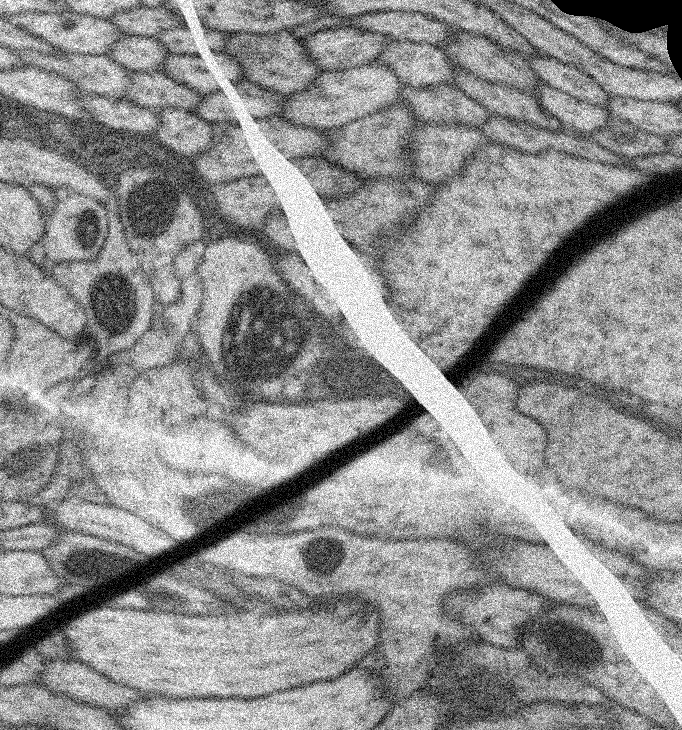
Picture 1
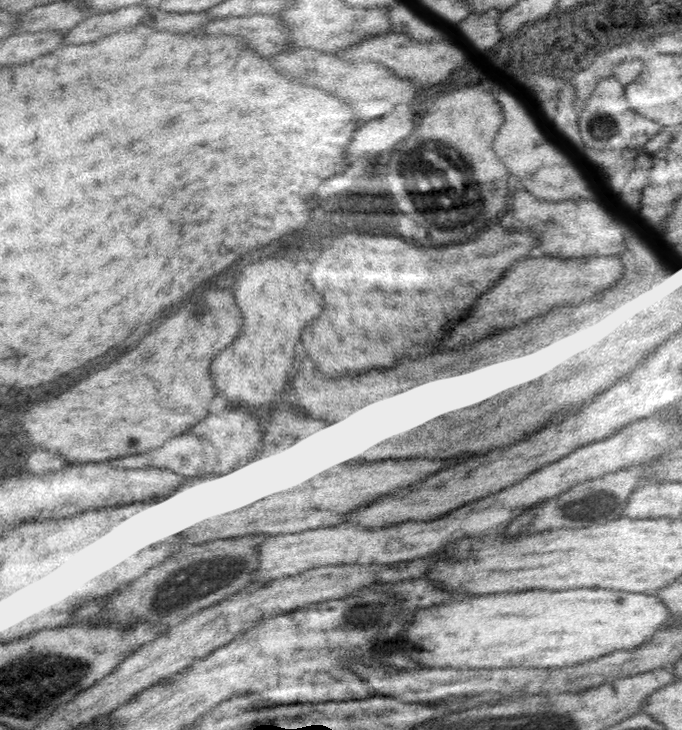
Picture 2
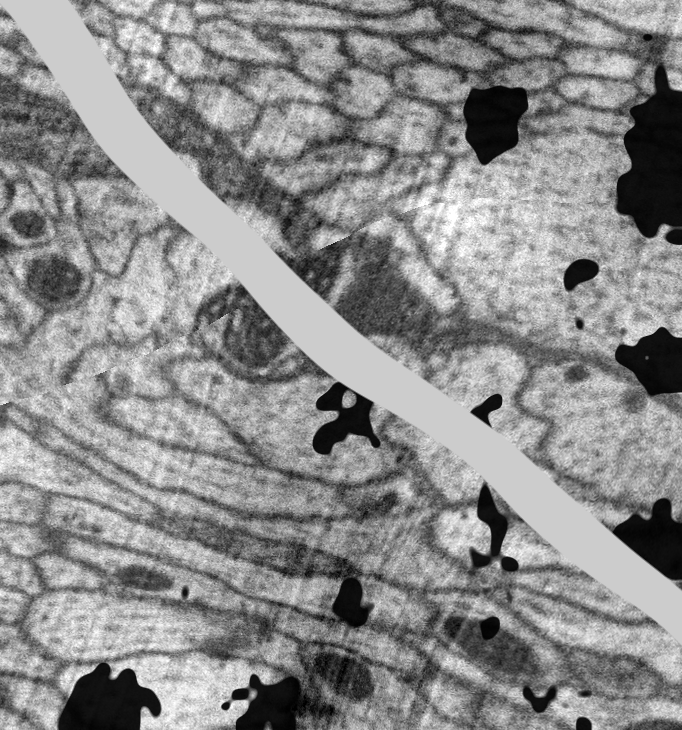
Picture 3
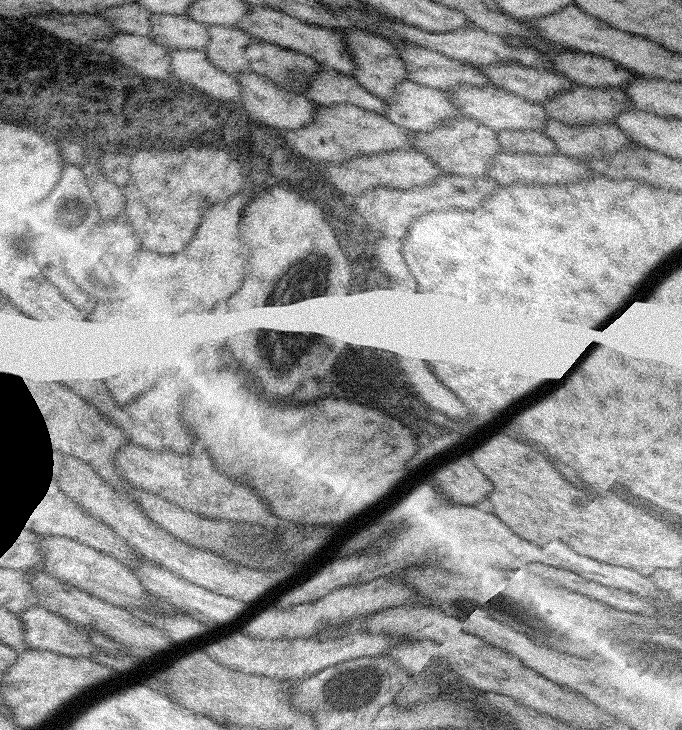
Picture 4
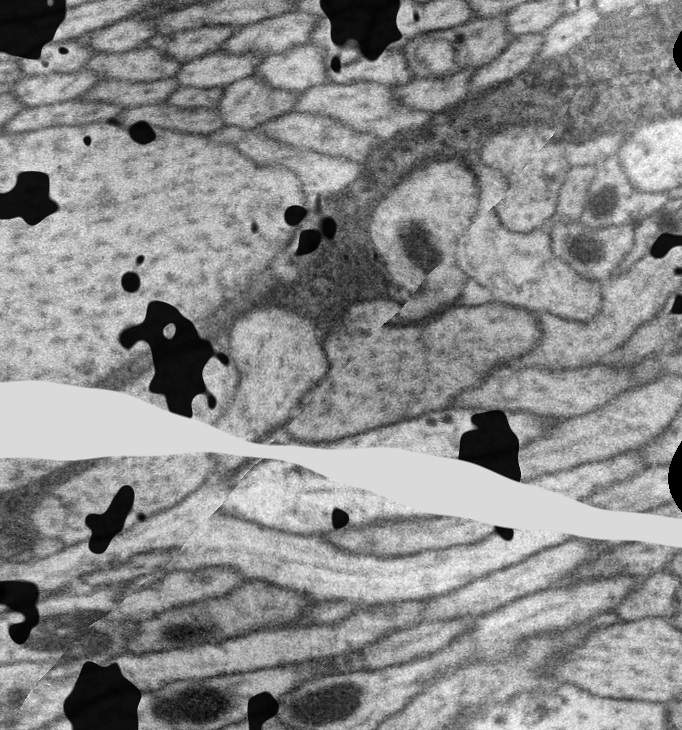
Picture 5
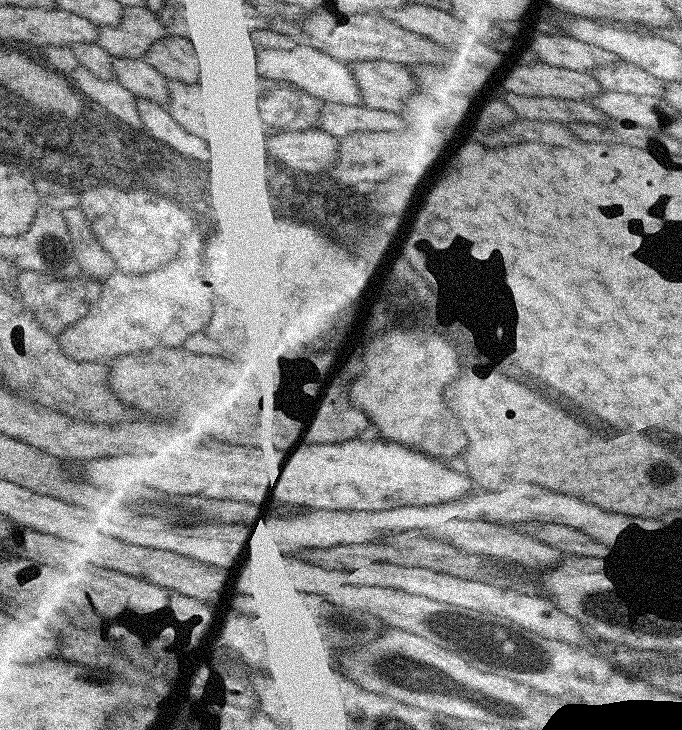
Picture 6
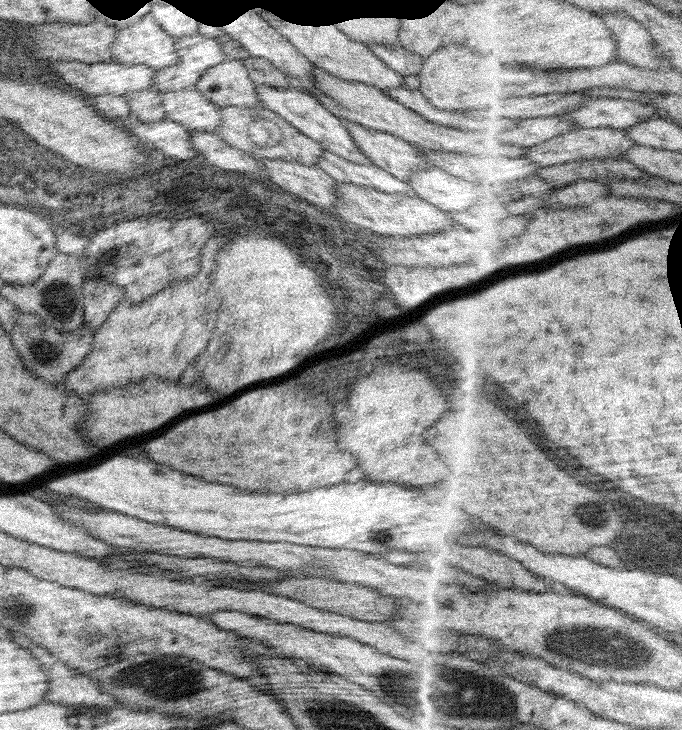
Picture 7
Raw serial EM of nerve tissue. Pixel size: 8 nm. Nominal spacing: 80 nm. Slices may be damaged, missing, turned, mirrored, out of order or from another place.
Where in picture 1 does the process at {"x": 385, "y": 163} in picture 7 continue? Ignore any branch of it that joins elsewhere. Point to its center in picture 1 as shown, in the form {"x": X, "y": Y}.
{"x": 273, "y": 61}

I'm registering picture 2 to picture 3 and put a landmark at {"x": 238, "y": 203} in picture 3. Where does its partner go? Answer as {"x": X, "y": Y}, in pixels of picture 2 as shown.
{"x": 464, "y": 92}

